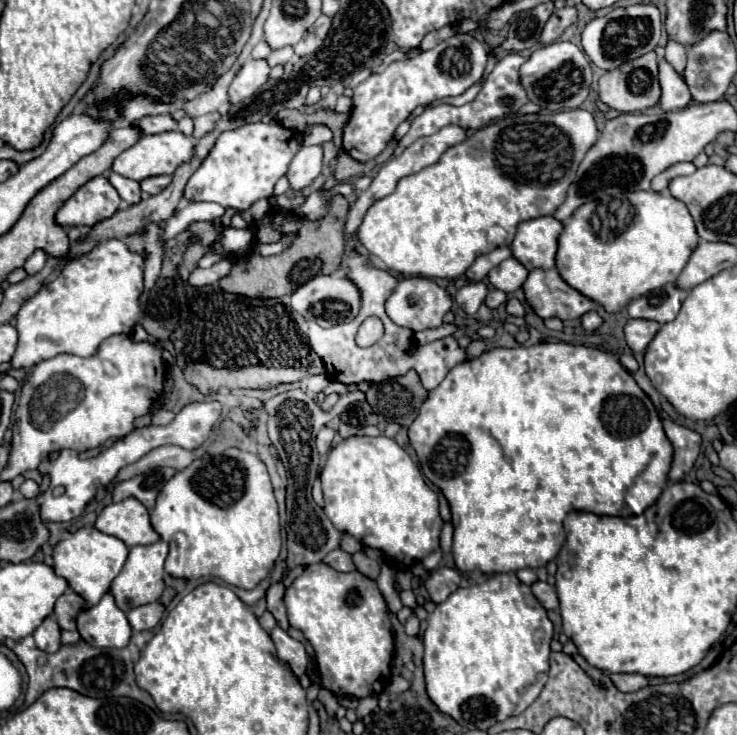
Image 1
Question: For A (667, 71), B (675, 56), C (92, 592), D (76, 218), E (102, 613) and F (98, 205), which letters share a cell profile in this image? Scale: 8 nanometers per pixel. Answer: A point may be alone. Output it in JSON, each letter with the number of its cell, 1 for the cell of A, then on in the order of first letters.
{"A":1,"B":2,"C":3,"D":4,"E":5,"F":4}

